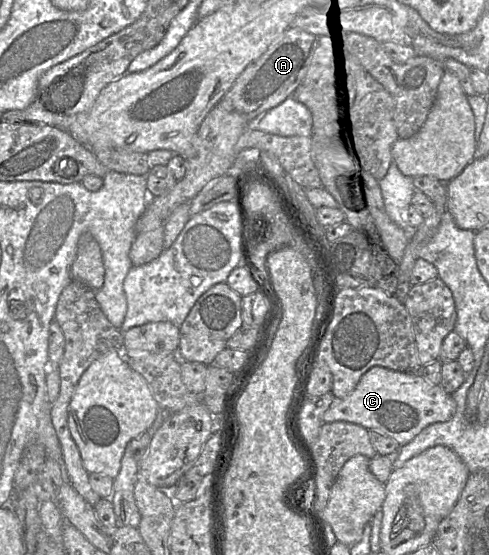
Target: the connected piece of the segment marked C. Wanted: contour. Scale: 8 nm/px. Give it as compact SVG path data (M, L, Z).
M374 366L364 373L355 389L344 399L335 399L323 415L324 423L345 421L376 430L391 437L399 445L404 446L417 436L424 428L436 423L450 420L456 411L456 403L451 394L444 391L441 385L433 385L426 381L419 372L400 372L381 366Z

